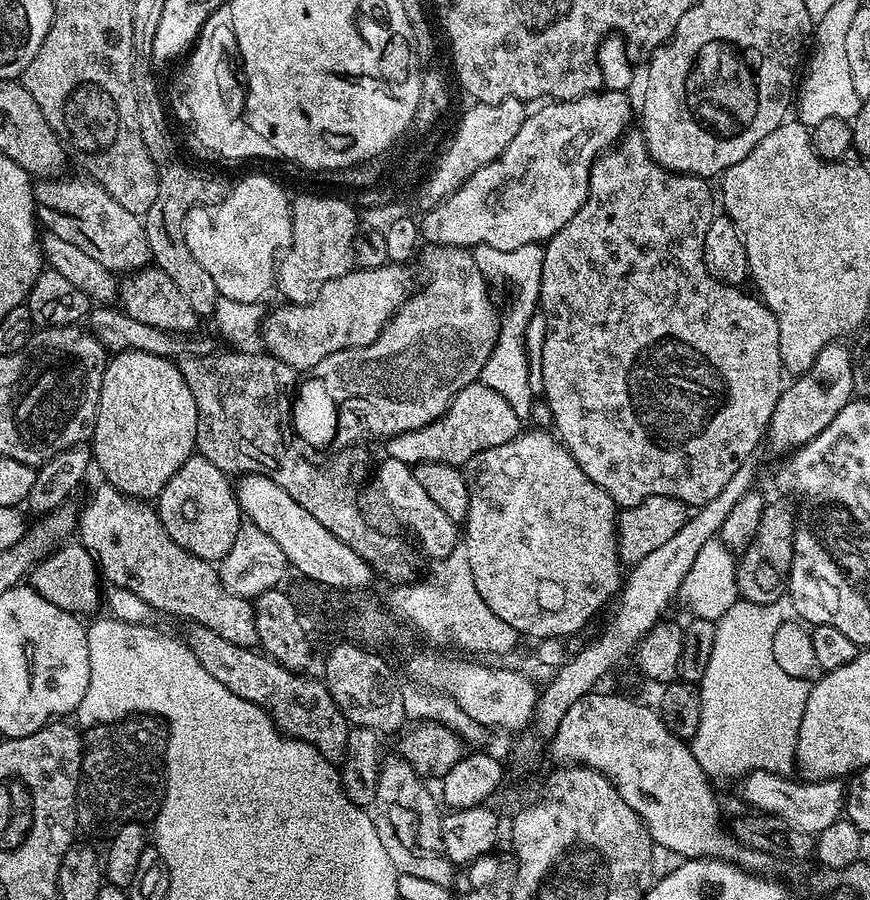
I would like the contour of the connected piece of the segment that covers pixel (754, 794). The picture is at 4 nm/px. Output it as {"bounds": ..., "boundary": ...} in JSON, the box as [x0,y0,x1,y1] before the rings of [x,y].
{"bounds":[739,772,847,836],"boundary":[[[749,772],[739,784],[742,796],[751,809],[770,813],[795,829],[805,830],[813,836],[826,831],[843,817],[847,787],[839,779],[811,782],[788,779],[792,778],[779,772]]]}

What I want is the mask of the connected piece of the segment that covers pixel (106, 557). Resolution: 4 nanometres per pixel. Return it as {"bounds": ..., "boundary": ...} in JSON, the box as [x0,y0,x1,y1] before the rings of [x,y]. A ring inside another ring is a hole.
{"bounds":[78,482,256,648],"boundary":[[[100,482],[100,485],[88,496],[88,501],[78,512],[78,540],[96,559],[97,567],[103,579],[111,587],[125,588],[130,594],[138,594],[142,602],[146,602],[157,613],[169,612],[172,616],[181,616],[184,622],[195,622],[214,630],[214,634],[222,634],[226,642],[234,642],[243,648],[256,648],[256,626],[252,600],[243,600],[224,591],[220,581],[220,573],[209,561],[190,554],[166,530],[160,521],[159,511],[151,503],[136,500],[132,496],[122,494],[112,484]]]}

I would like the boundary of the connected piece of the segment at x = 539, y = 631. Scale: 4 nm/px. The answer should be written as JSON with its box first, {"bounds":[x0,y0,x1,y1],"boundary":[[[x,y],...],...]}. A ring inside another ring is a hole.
{"bounds":[462,430,622,641],"boundary":[[[532,430],[536,432],[521,431],[510,442],[502,446],[490,446],[490,450],[482,450],[474,454],[468,463],[463,465],[466,490],[470,494],[470,510],[468,517],[462,522],[462,554],[470,562],[470,574],[474,574],[474,586],[478,586],[478,594],[482,594],[482,602],[490,606],[506,626],[513,628],[521,637],[536,636],[537,641],[551,640],[553,638],[569,638],[575,632],[580,632],[592,620],[592,615],[607,602],[615,597],[622,587],[622,565],[620,555],[616,549],[616,522],[618,519],[618,505],[612,501],[610,494],[602,490],[574,462],[574,458],[559,439],[548,430]]]}

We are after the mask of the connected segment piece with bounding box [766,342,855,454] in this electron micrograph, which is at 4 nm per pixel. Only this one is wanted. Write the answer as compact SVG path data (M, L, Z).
M833 342L827 344L822 351L814 358L814 362L806 371L795 377L796 380L792 385L785 387L778 398L778 406L774 406L774 414L768 423L768 431L766 433L767 443L772 443L772 448L779 454L787 454L800 445L810 442L810 438L814 438L818 434L822 434L822 430L826 430L826 426L830 426L830 422L834 422L834 418L838 418L838 410L842 410L842 406L846 406L854 399L854 353L844 345L844 342Z

